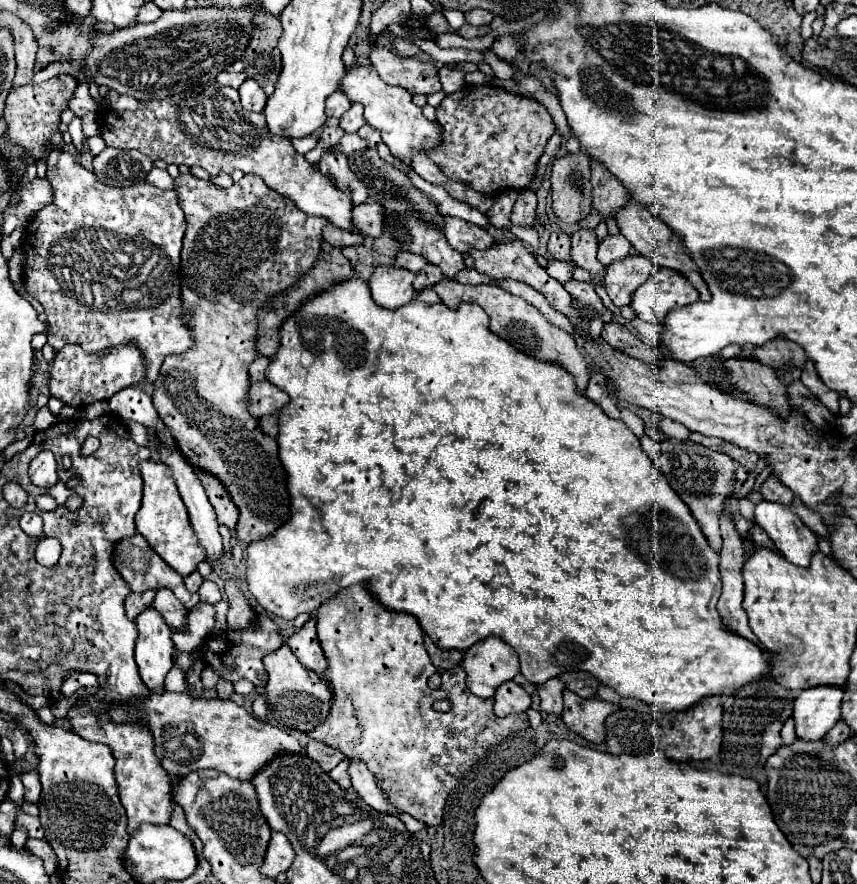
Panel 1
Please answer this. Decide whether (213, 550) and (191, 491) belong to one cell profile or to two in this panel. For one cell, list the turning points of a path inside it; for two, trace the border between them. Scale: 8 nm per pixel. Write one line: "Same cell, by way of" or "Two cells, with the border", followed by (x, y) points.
Same cell, by way of (204, 521)

